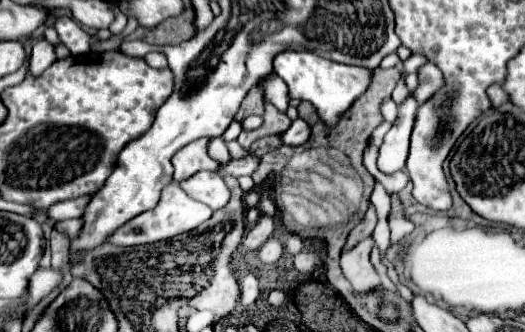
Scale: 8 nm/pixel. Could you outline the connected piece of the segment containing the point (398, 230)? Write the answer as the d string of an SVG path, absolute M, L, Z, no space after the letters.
M392 193L390 199L392 199L392 211L388 215L388 225L392 231L392 243L398 245L414 231L414 223L410 223L410 219L404 215L404 205L398 193Z

